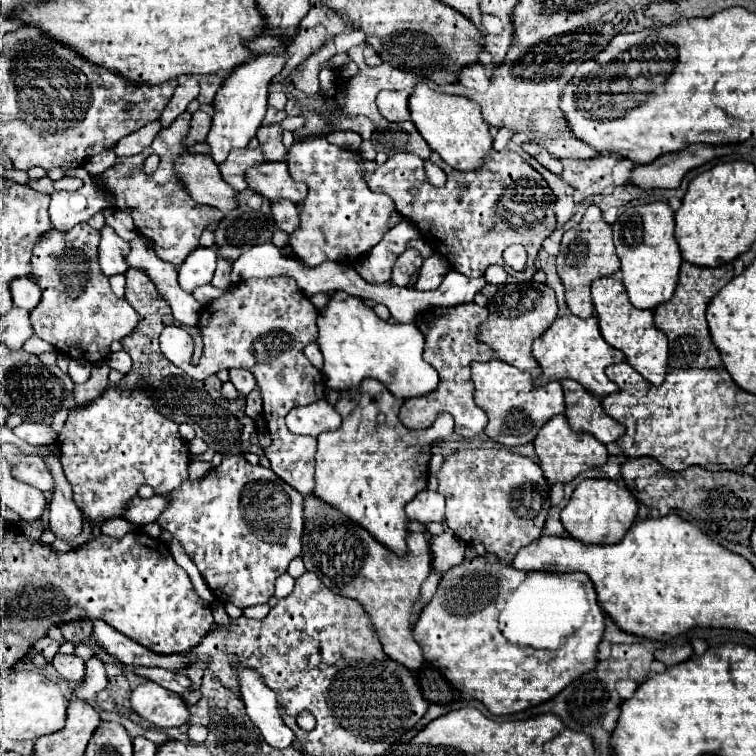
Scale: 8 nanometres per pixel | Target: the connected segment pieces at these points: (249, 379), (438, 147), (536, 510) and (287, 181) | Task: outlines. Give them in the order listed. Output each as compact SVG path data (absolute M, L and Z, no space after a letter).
M229 369L229 381L241 395L249 395L255 389L255 379L245 369Z
M417 83L409 97L409 111L411 121L415 123L423 139L429 143L429 147L437 151L441 159L445 159L445 163L455 169L477 169L483 163L485 153L491 151L493 139L489 135L489 125L481 115L481 107L467 97L439 93L429 89L425 83Z
M463 449L445 457L445 463L441 465L437 479L439 479L437 491L447 499L445 521L449 529L467 545L481 543L487 549L487 553L497 555L501 561L509 565L513 563L513 557L521 547L527 547L541 535L543 523L551 509L549 505L551 485L549 481L545 481L541 467L529 457L523 457L507 449Z
M265 161L261 165L255 165L245 171L245 179L249 183L249 189L257 191L269 201L289 199L293 203L299 203L301 199L305 199L307 193L305 183L297 183L291 179L285 161Z

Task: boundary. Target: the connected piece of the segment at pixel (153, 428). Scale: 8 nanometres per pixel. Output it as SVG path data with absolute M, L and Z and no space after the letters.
M109 385L105 393L101 393L101 397L69 411L69 419L59 433L59 447L65 477L73 487L73 499L77 507L87 513L89 521L97 525L101 525L105 519L119 517L125 503L129 503L129 499L137 495L141 485L151 485L155 489L155 495L173 491L187 479L187 465L191 461L187 443L179 435L179 425L161 415L153 407L153 401L145 391L119 391L117 385Z

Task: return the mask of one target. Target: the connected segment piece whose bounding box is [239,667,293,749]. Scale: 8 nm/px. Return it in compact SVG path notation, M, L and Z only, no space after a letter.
M241 667L239 671L239 683L241 683L241 695L247 707L247 715L253 721L253 725L261 731L263 739L273 749L287 749L293 743L293 731L285 727L279 711L277 711L277 699L269 687L265 687L261 675L255 671L247 671Z

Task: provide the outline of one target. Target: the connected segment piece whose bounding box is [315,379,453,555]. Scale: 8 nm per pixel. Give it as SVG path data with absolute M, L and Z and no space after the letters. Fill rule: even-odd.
M367 379L361 383L361 387L355 389L345 389L339 393L339 401L335 403L337 413L343 417L343 423L335 431L325 431L317 437L319 449L315 455L317 471L315 471L315 495L319 499L325 499L325 503L337 507L343 515L349 519L357 521L361 527L365 527L381 545L391 549L397 555L407 553L407 515L405 515L405 505L421 491L427 487L427 467L433 457L431 445L435 439L445 439L447 435L453 433L453 419L449 415L439 415L437 421L425 429L425 431L411 431L405 425L399 423L399 407L403 405L401 399L393 397L385 385L379 383L379 389L375 389L375 381ZM405 435L415 435L417 443L413 447L403 443Z

